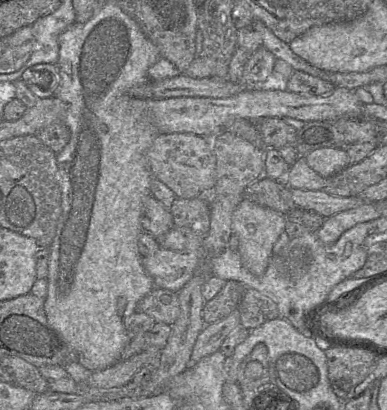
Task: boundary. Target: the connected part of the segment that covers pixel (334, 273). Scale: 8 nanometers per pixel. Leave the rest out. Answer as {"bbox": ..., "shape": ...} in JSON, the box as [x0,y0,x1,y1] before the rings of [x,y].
{"bbox":[210,221,371,336],"shape":[[[371,221],[362,222],[345,231],[332,245],[322,243],[317,233],[307,233],[290,239],[278,254],[273,254],[264,275],[257,277],[242,264],[237,238],[231,237],[229,247],[215,256],[210,263],[212,276],[225,281],[237,281],[245,288],[252,288],[271,298],[279,312],[278,318],[287,320],[305,336],[309,336],[303,313],[326,301],[331,290],[343,280],[360,270],[367,259],[364,241],[370,235]]]}

